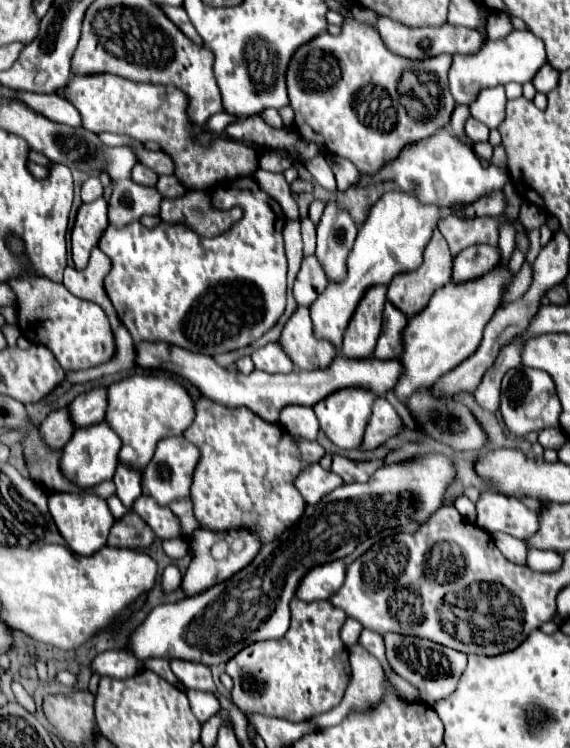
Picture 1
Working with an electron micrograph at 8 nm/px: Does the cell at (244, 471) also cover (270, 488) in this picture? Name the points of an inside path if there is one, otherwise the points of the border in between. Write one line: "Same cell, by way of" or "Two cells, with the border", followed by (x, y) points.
Same cell, by way of (265, 492)

